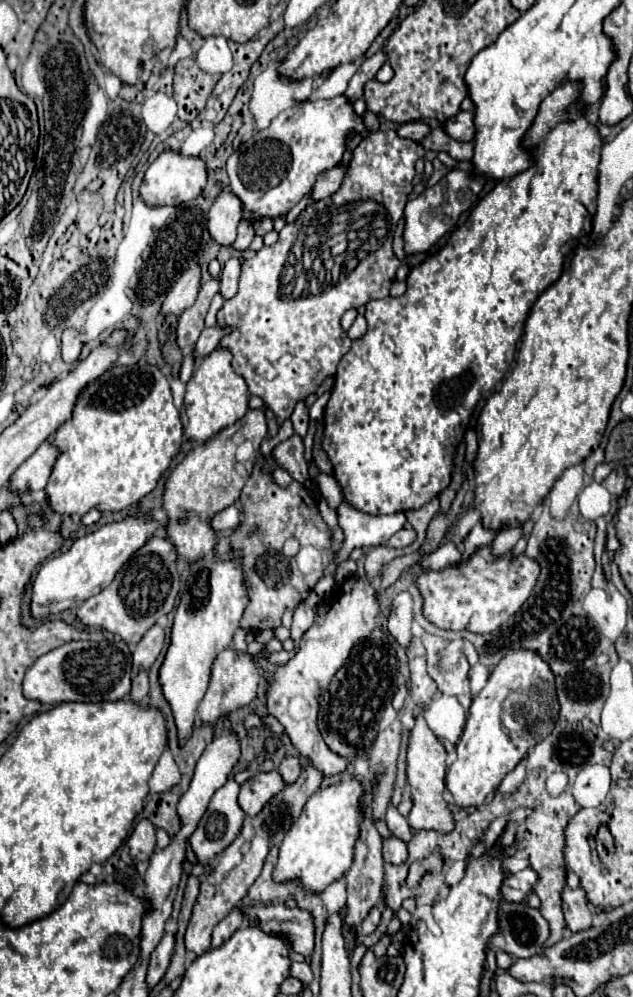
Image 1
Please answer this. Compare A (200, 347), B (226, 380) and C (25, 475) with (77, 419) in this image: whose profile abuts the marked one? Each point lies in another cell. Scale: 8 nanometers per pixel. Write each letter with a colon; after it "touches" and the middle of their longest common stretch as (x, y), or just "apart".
A: apart
B: touches (182, 430)
C: touches (53, 462)

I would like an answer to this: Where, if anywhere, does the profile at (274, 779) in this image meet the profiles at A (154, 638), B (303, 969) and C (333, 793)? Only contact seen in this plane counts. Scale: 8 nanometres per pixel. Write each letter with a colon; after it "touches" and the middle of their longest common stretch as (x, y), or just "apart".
A: apart
B: apart
C: apart

